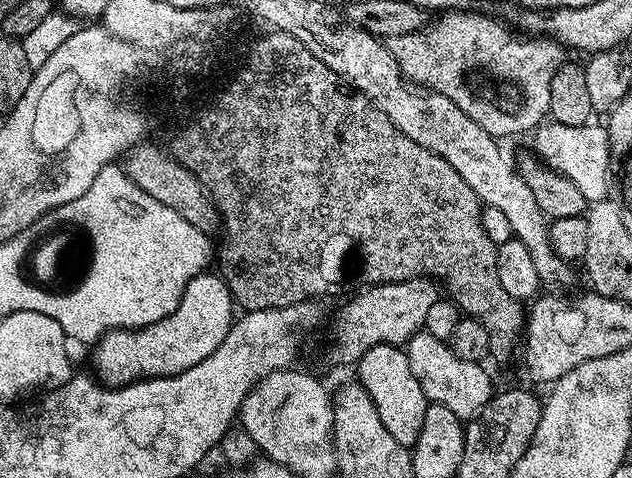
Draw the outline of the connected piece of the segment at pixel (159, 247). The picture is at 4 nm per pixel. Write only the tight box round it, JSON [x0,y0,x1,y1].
[41,164,213,344]

